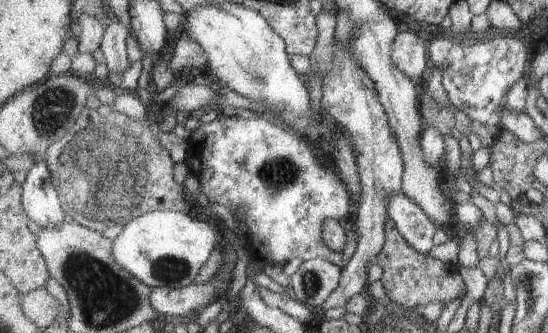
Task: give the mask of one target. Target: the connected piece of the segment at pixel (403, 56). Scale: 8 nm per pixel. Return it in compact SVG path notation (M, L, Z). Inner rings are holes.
M399 33L393 46L393 59L398 69L413 80L428 75L431 68L428 43L416 33Z

